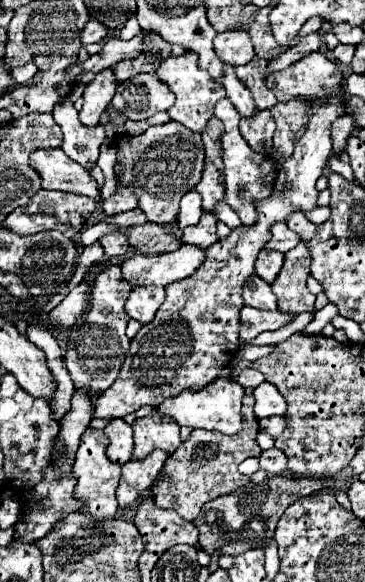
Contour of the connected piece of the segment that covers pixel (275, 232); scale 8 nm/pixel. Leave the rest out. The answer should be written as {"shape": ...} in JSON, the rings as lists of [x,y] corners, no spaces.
{"shape":[[[279,222],[279,224],[273,224],[271,240],[265,244],[265,250],[277,250],[285,254],[289,248],[297,246],[297,240],[299,236],[293,230],[289,230],[285,222]]]}

